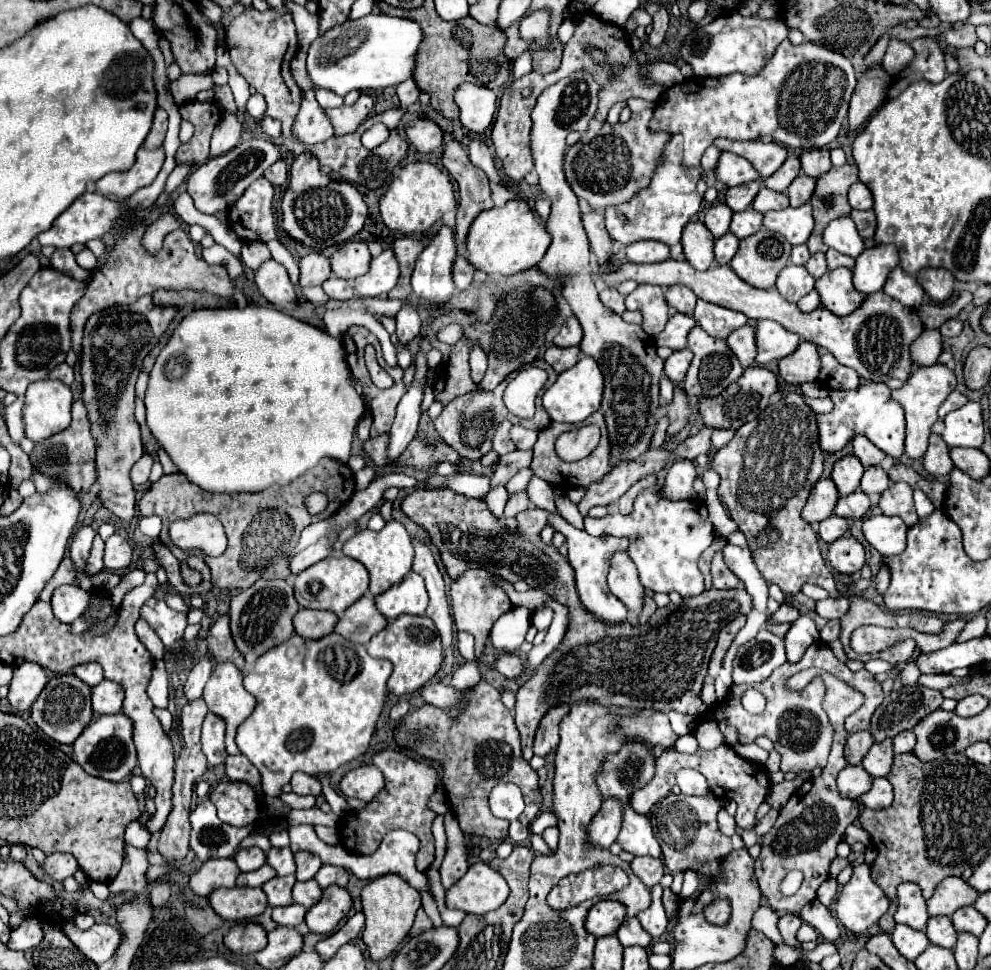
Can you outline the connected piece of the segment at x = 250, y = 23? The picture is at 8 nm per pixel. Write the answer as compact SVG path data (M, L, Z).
M282 5L280 9L266 9L266 11L258 11L256 9L245 10L242 15L236 17L236 21L232 21L226 29L226 49L230 53L230 59L234 63L234 67L244 75L244 79L258 91L264 95L266 103L268 103L268 109L266 113L260 117L260 121L264 117L272 117L272 119L278 119L282 123L282 133L284 133L284 139L288 141L298 141L292 133L292 125L294 125L294 119L296 119L296 113L300 109L300 99L302 99L302 93L300 91L294 91L296 89L296 83L292 79L292 73L290 73L290 61L294 59L296 51L298 51L298 37L296 37L296 25L294 25L294 19L292 19L292 11Z

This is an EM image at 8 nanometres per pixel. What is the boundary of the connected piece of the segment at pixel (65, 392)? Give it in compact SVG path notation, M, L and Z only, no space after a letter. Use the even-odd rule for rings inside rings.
M40 379L28 385L24 395L24 423L26 437L32 441L42 441L70 423L72 389L62 381Z

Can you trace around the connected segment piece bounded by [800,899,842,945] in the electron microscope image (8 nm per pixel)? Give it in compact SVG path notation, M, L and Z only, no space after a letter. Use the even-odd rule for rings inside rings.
M817 899L804 906L800 912L800 917L817 929L826 940L835 945L842 941L841 932L836 921L837 918Z

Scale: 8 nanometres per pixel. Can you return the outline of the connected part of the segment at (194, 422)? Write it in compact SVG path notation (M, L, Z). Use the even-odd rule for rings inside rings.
M246 307L246 309L196 309L188 313L166 347L160 351L148 381L148 391L144 397L146 405L146 425L152 431L156 443L170 455L172 463L180 473L188 477L194 485L210 493L242 493L242 491L262 491L272 485L288 485L308 469L312 469L322 457L330 457L342 463L350 459L350 445L354 437L354 425L364 415L364 401L356 393L352 385L352 375L346 365L346 357L342 353L342 341L338 337L328 335L326 331L302 323L290 315L280 313L272 307Z

